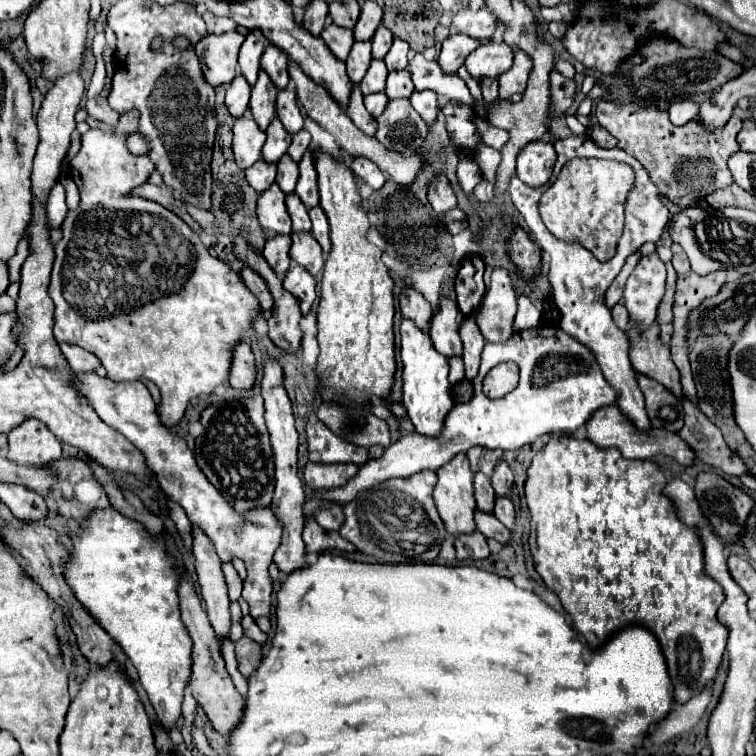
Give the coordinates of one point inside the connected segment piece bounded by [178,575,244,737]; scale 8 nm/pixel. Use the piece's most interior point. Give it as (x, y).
(212, 687)

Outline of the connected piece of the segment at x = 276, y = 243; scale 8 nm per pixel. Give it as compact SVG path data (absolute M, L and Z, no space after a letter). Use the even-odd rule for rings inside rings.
M274 235L270 239L266 239L266 245L264 245L264 259L268 261L268 265L282 277L286 273L286 269L290 267L290 257L288 257L288 251L290 251L290 235Z

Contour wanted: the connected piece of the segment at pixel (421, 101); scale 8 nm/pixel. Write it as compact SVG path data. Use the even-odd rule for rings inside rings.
M414 91L410 95L410 103L426 123L434 123L436 121L438 99L436 99L434 91Z

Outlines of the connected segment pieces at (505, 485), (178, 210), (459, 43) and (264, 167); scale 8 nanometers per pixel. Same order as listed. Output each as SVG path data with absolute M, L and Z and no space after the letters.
M504 459L496 465L490 481L492 481L492 487L494 487L496 495L508 495L512 483L514 483L514 477L512 477L512 471L510 471L510 467Z
M144 183L144 185L140 185L140 187L134 189L134 195L140 195L140 197L146 197L146 199L150 199L150 201L156 201L156 203L164 205L166 209L174 211L184 223L188 223L196 233L202 233L202 227L188 215L186 205L184 205L180 199L176 199L176 197L172 195L172 191L170 191L166 185Z
M450 35L442 43L438 63L442 65L442 69L446 69L446 73L456 73L464 65L464 59L470 55L470 51L474 51L478 45L480 41L468 35Z
M258 159L250 169L246 169L246 181L258 193L268 189L274 183L274 179L276 179L276 165L270 165L270 163L262 161L262 159Z

